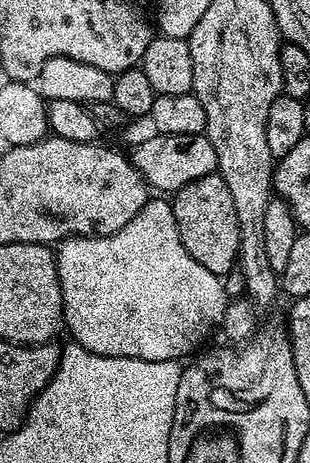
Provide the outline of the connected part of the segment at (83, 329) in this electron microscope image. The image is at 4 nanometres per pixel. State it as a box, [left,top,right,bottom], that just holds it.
[56,197,229,360]

